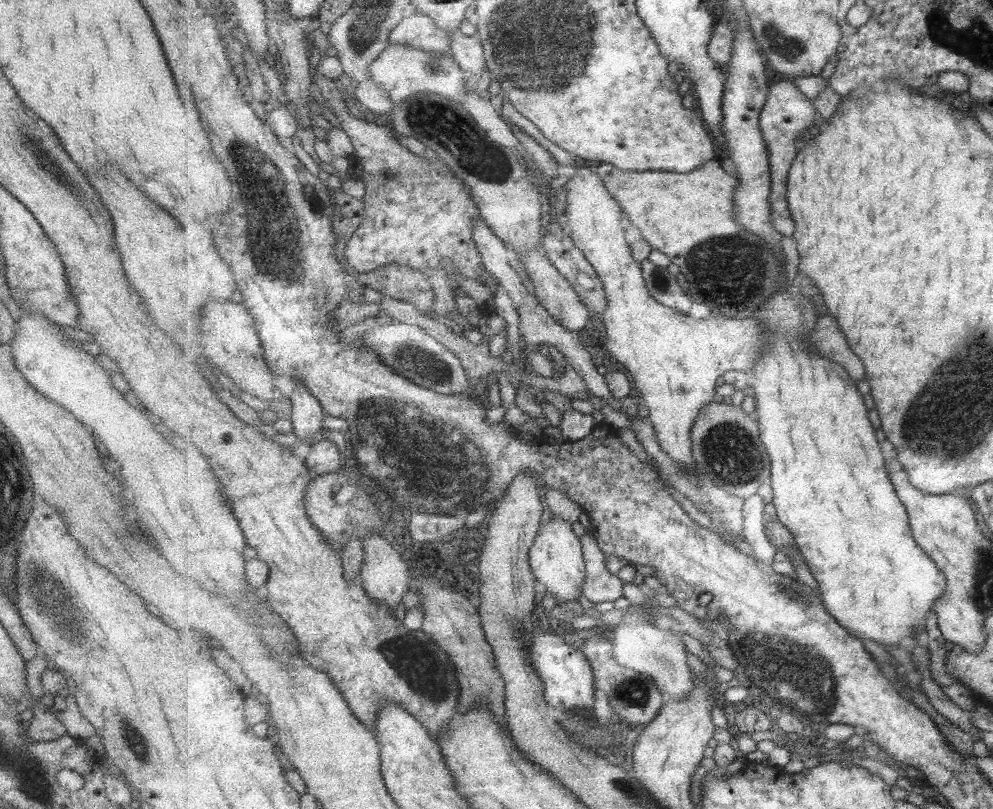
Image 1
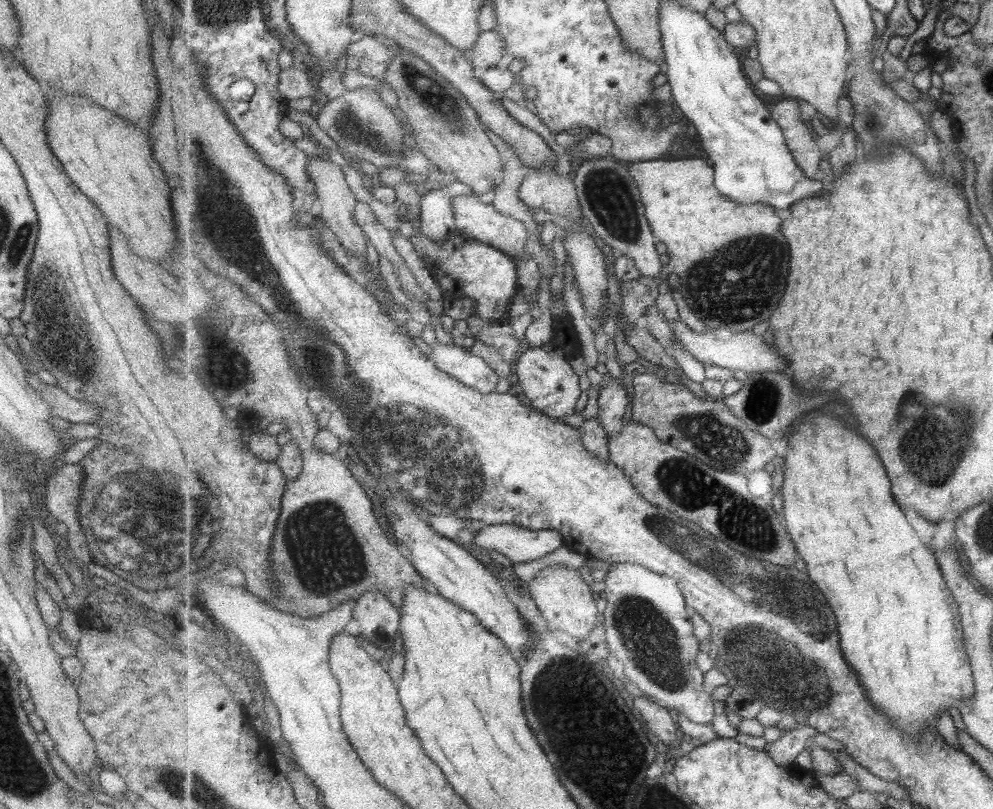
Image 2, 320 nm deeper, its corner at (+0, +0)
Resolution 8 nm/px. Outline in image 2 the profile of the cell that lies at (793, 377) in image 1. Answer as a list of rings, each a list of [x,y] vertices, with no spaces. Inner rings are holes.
[[[817,416],[815,420],[805,420],[797,426],[795,433],[789,432],[786,438],[787,457],[784,459],[784,484],[782,493],[784,496],[784,512],[782,519],[786,529],[794,538],[797,550],[803,561],[807,564],[807,572],[810,578],[819,585],[819,588],[826,594],[827,600],[831,602],[834,613],[838,617],[839,634],[842,639],[842,650],[845,650],[847,662],[861,678],[862,685],[866,687],[870,701],[881,710],[883,715],[890,718],[898,730],[905,730],[910,736],[922,734],[926,728],[934,728],[936,724],[933,719],[940,716],[944,710],[958,708],[964,700],[972,700],[976,695],[976,682],[974,671],[970,663],[970,656],[966,649],[966,637],[964,634],[961,613],[958,602],[955,600],[952,590],[947,585],[942,567],[938,563],[935,550],[922,543],[918,531],[914,529],[909,520],[905,518],[905,512],[899,507],[900,504],[894,497],[892,480],[887,472],[882,458],[878,455],[875,447],[871,446],[863,436],[856,430],[847,430],[839,418],[835,416]]]

